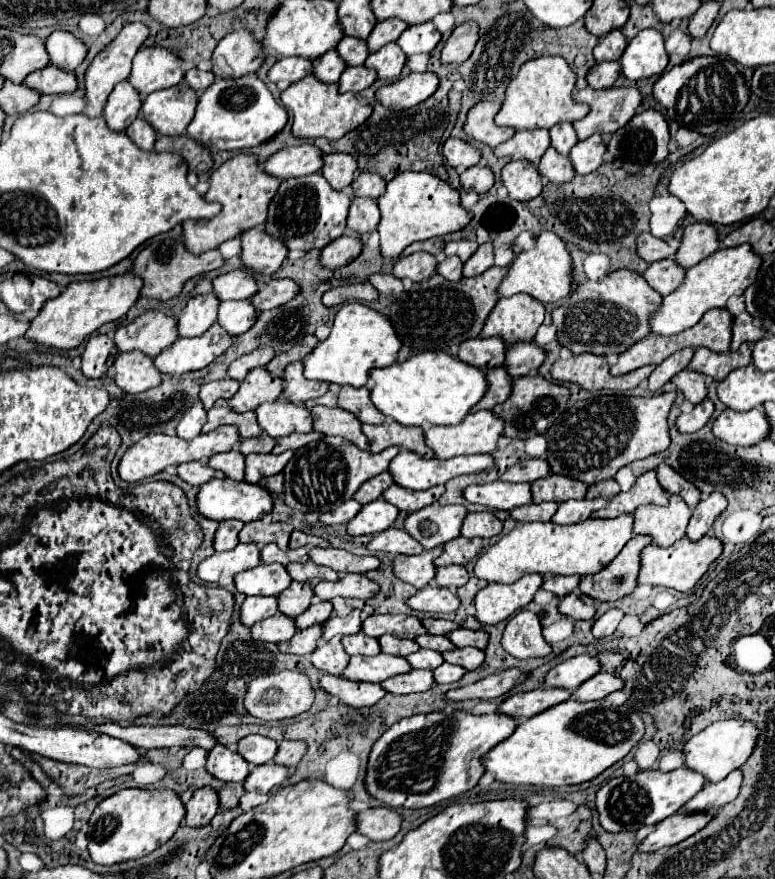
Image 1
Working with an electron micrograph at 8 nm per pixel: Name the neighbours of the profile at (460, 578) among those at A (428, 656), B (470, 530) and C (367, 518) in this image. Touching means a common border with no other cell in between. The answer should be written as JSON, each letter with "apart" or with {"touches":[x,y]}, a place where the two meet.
{"A":"apart","B":"apart","C":"apart"}

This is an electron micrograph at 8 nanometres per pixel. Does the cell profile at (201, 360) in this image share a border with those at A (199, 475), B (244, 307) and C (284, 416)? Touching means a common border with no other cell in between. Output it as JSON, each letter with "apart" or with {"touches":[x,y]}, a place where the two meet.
{"A":"apart","B":{"touches":[224,329]},"C":"apart"}

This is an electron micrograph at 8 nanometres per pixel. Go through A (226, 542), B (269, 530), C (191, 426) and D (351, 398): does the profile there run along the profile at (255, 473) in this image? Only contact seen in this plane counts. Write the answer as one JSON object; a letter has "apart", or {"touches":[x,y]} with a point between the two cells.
{"A":"apart","B":"apart","C":"apart","D":"apart"}

